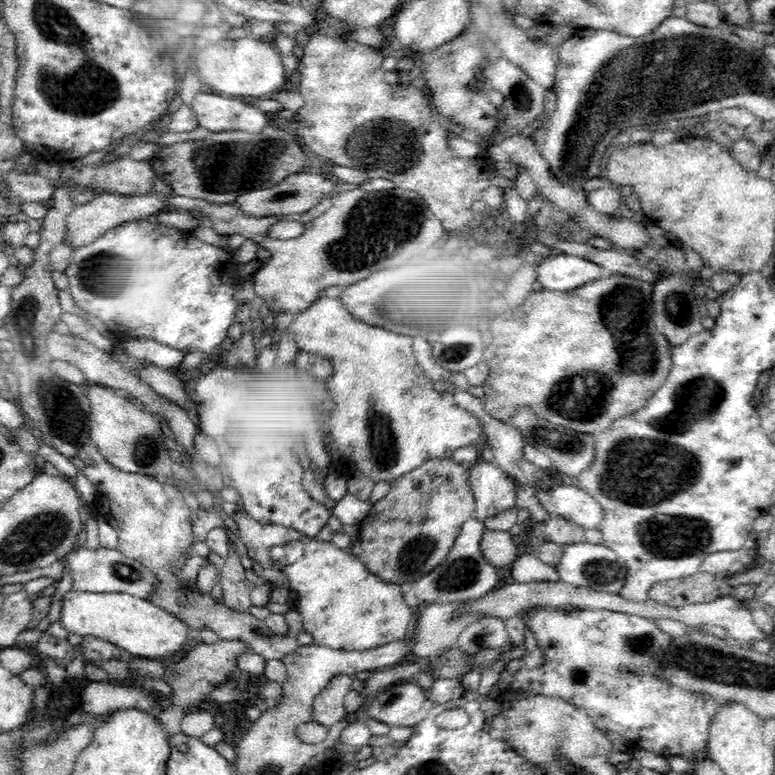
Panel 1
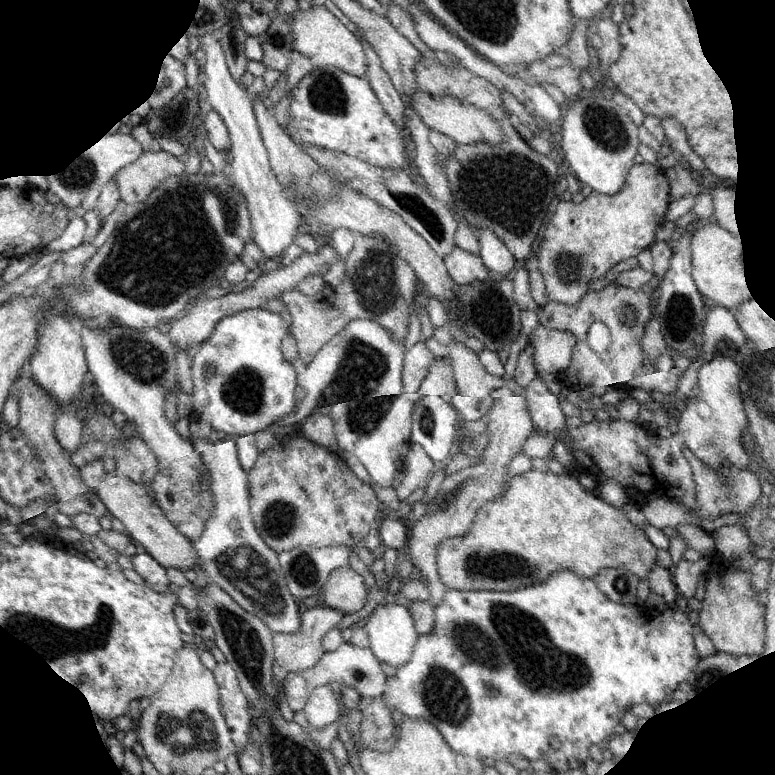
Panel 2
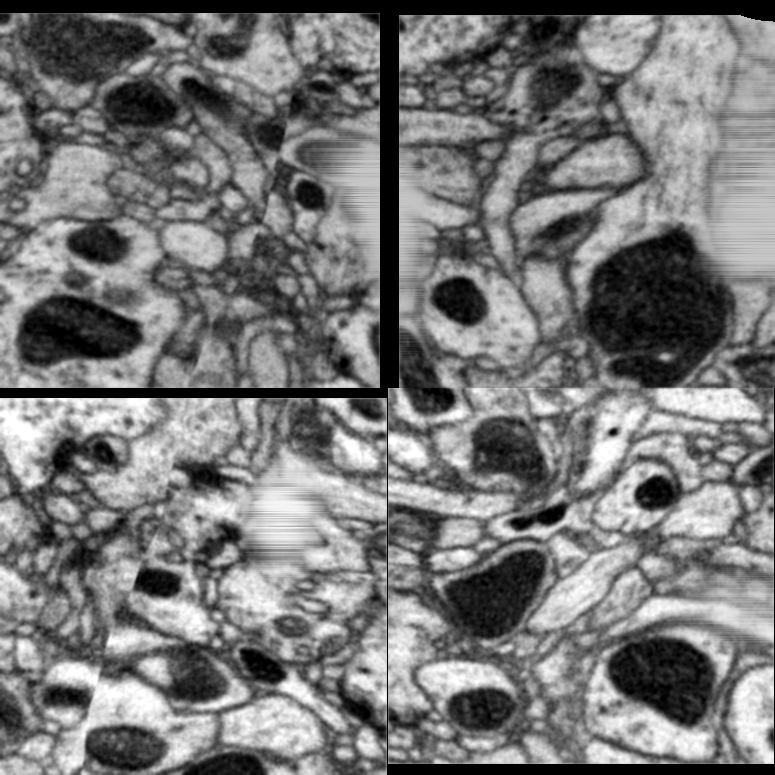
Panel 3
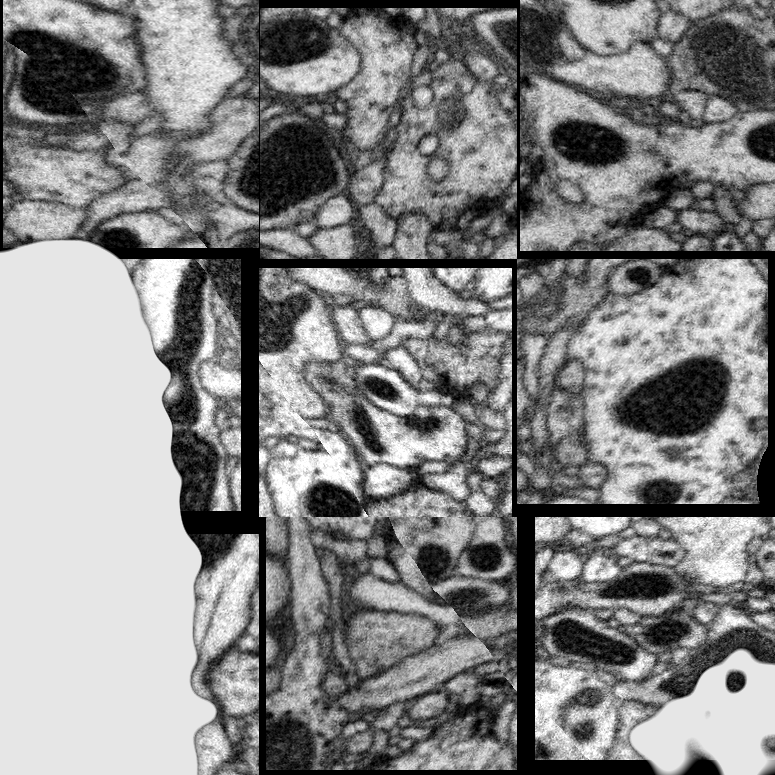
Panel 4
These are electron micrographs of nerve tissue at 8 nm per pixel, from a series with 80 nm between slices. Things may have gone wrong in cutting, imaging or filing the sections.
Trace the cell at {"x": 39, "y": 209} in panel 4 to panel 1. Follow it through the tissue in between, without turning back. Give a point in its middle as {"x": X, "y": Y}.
{"x": 87, "y": 223}

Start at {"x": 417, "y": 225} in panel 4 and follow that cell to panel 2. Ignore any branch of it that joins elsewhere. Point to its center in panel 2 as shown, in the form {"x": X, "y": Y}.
{"x": 553, "y": 351}

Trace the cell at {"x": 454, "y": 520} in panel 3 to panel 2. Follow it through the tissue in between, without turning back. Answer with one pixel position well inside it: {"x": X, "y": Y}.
{"x": 463, "y": 268}

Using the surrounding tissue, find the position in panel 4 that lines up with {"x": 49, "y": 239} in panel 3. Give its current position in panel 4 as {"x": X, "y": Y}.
{"x": 704, "y": 491}

